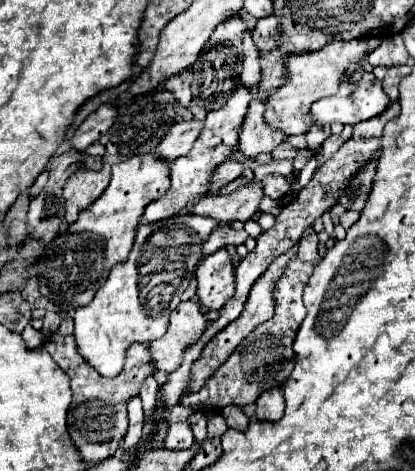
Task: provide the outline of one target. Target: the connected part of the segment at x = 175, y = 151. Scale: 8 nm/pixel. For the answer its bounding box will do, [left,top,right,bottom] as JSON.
[156,119,204,161]

